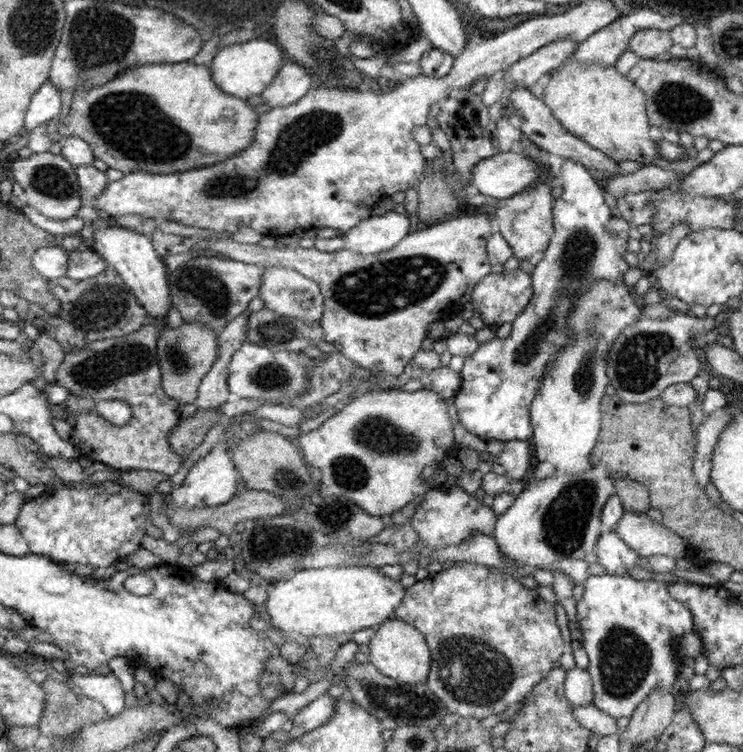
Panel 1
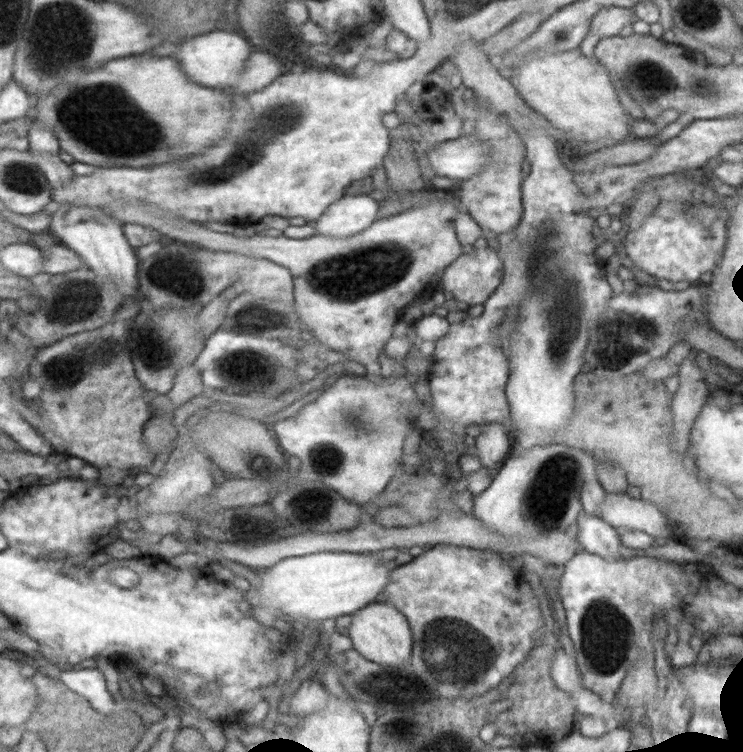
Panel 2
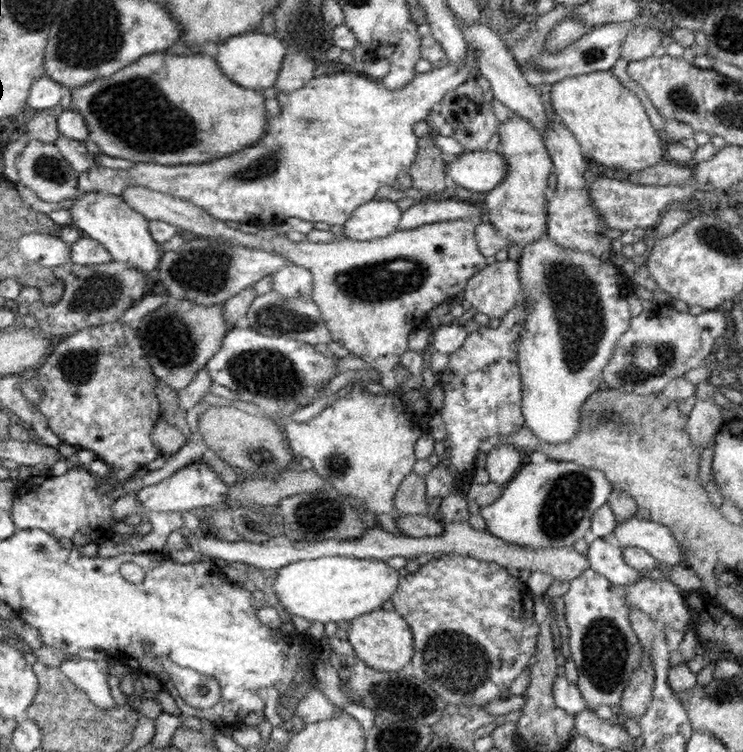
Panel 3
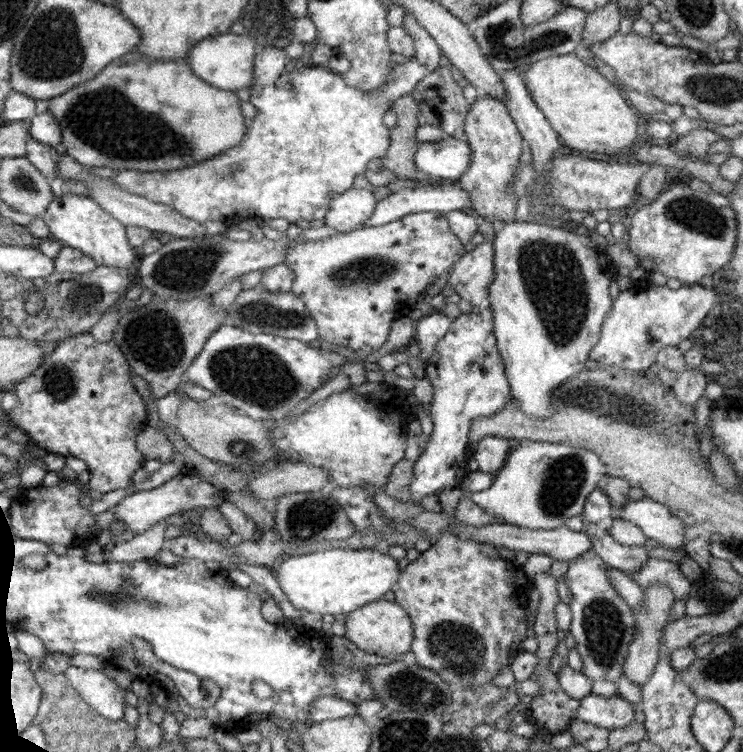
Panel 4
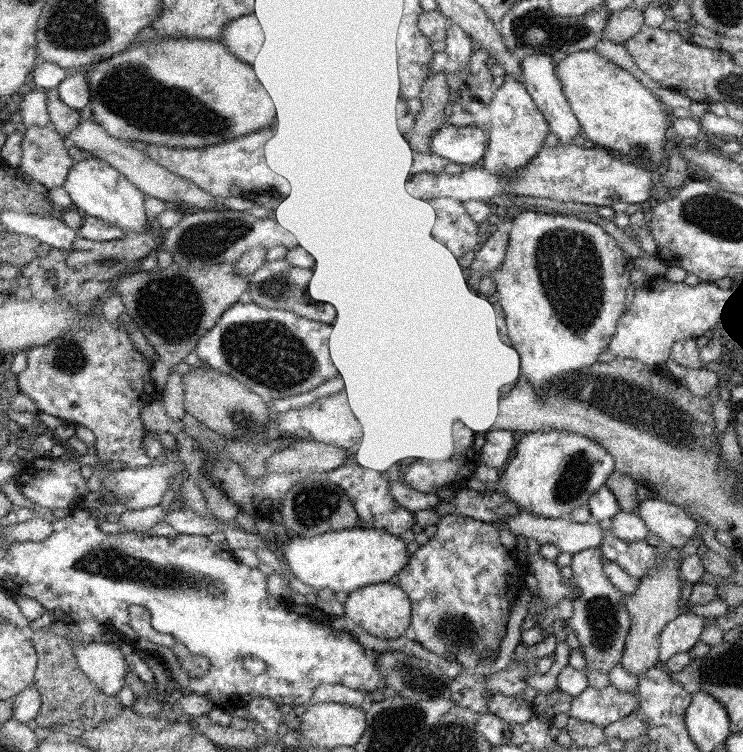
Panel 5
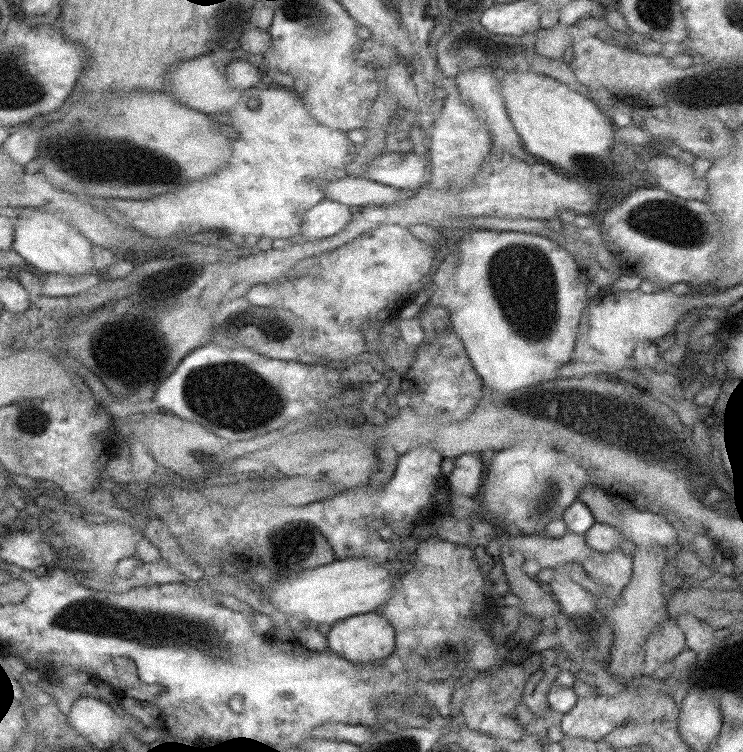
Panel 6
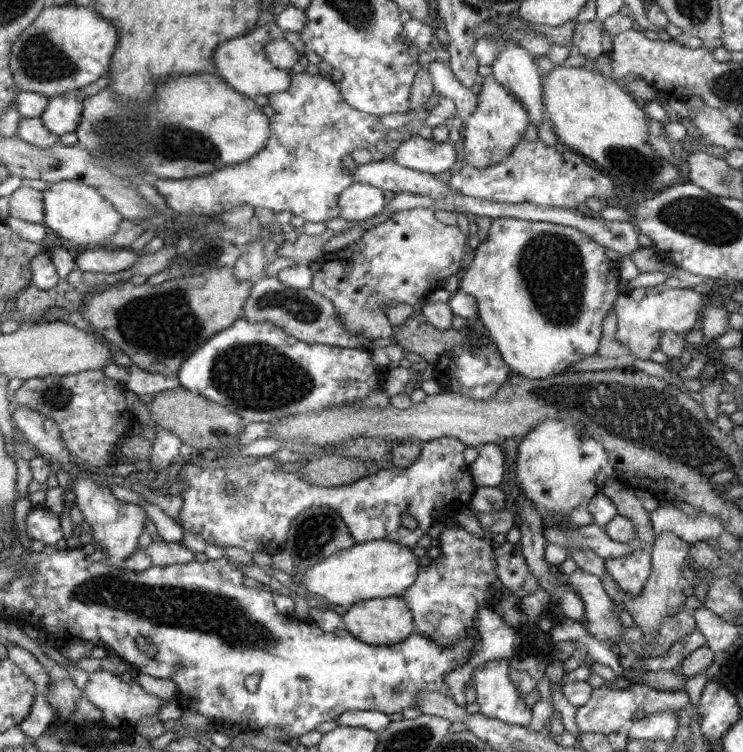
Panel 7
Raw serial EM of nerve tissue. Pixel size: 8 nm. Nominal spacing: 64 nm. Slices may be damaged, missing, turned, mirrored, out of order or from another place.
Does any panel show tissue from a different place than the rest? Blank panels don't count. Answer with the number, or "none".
none

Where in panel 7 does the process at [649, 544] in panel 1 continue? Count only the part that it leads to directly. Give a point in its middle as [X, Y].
[701, 527]

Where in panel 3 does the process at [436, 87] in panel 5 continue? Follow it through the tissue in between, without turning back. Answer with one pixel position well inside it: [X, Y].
[429, 174]

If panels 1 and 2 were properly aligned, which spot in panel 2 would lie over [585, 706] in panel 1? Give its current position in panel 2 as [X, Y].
[569, 685]

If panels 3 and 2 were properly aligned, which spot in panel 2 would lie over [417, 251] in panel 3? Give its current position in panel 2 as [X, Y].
[395, 242]

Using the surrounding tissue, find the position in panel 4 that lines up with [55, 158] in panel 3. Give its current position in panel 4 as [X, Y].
[28, 169]

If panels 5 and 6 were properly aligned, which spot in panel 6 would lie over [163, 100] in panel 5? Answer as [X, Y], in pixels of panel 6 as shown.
[105, 152]

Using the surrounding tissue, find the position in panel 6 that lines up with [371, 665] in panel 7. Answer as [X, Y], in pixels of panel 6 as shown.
[355, 681]

